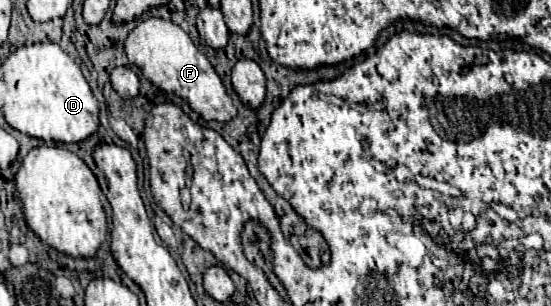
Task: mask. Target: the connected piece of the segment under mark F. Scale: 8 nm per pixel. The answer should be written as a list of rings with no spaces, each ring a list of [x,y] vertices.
[[[148,18],[138,22],[126,40],[126,54],[130,64],[138,66],[152,86],[180,96],[204,120],[230,122],[236,116],[236,108],[226,94],[220,76],[208,58],[194,46],[190,36],[174,22],[162,18]]]

